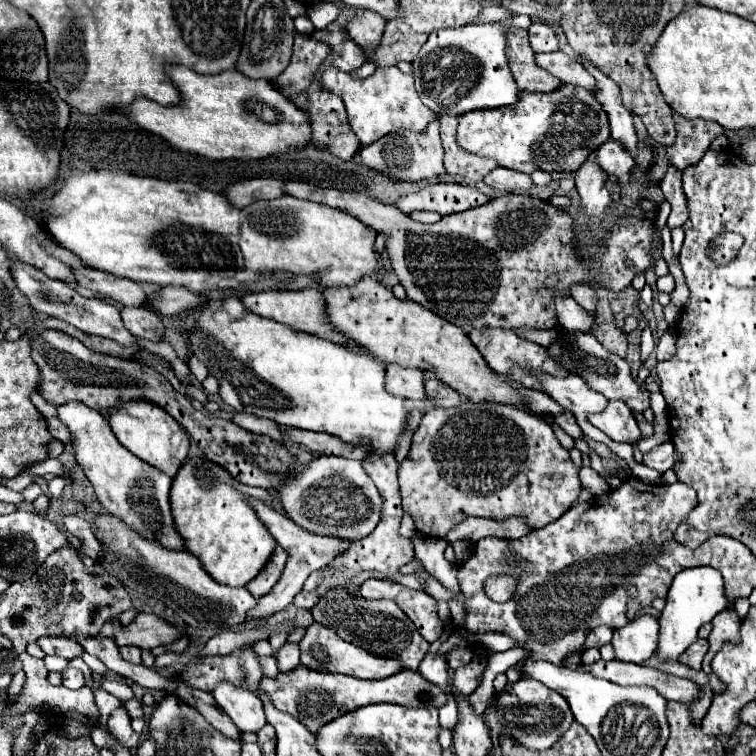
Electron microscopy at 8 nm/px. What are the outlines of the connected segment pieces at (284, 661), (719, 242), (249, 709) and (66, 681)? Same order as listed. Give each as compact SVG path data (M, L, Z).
M285 643L277 655L277 665L281 673L289 673L299 665L299 647Z
M737 233L719 235L719 237L715 237L711 241L709 257L713 261L717 261L717 263L729 263L737 255L737 251L739 251L741 245L743 245L743 241L741 241L741 235L737 235Z
M221 681L219 685L215 685L211 695L215 703L233 719L237 729L257 733L261 725L267 723L261 699L255 693L229 681Z
M67 667L63 671L63 685L67 689L79 689L85 685L85 679L83 679L83 673L79 669L73 669L73 667Z

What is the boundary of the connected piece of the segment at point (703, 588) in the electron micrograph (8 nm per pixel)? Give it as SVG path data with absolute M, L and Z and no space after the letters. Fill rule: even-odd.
M693 567L693 569L685 569L681 571L669 589L667 595L667 605L659 615L659 643L657 643L657 651L655 657L659 661L679 661L681 653L693 643L697 641L697 631L701 625L713 621L713 617L723 611L725 607L729 607L729 603L725 601L725 593L723 593L723 577L721 573L717 573L711 567Z

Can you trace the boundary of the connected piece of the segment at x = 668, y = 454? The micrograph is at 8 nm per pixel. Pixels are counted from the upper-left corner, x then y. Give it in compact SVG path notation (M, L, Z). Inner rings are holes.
M667 441L667 443L661 443L661 445L653 447L651 451L643 453L643 465L657 469L659 473L665 473L667 469L673 469L673 465L677 463L677 457L679 455L677 455L673 443Z

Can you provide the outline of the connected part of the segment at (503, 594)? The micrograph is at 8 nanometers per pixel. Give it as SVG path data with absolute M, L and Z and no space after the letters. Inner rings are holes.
M490 577L485 582L485 591L493 601L504 603L511 599L515 591L515 579L513 577Z

